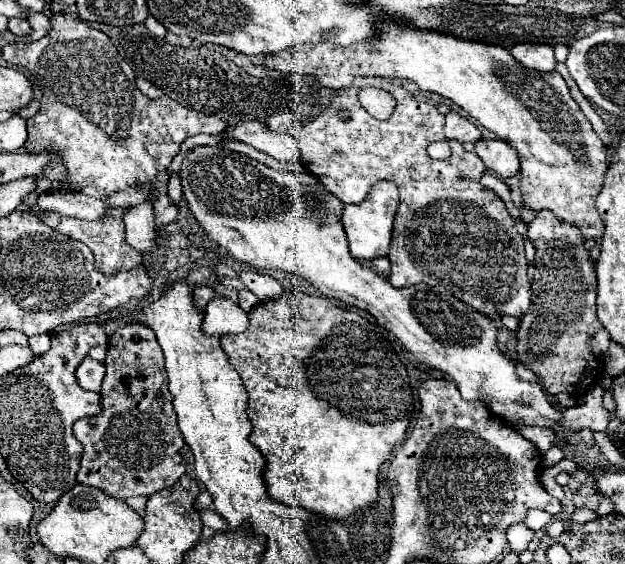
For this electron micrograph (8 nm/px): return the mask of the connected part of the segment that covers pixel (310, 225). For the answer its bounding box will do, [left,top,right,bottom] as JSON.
[181,146,609,434]

